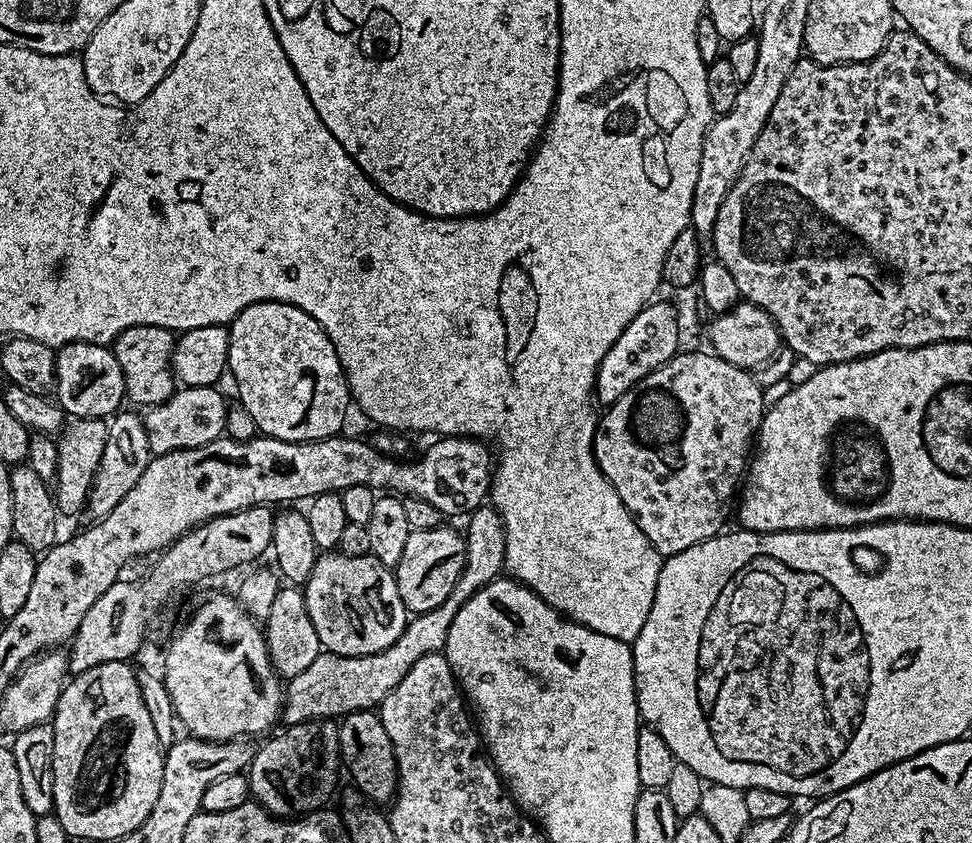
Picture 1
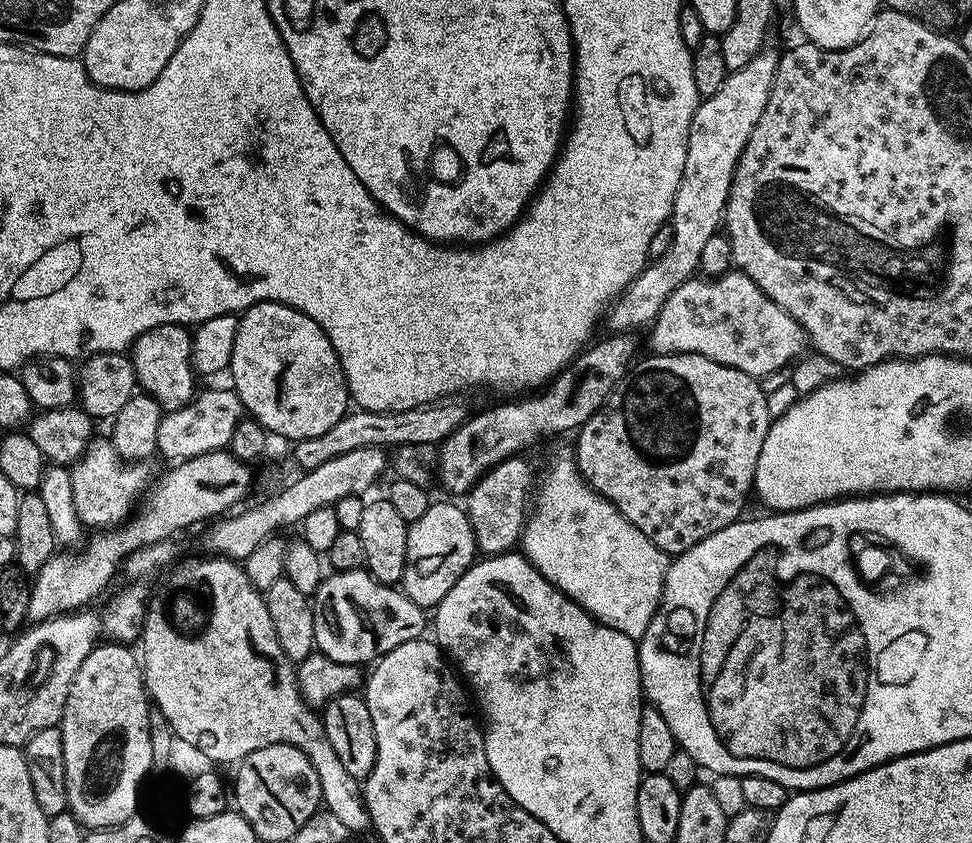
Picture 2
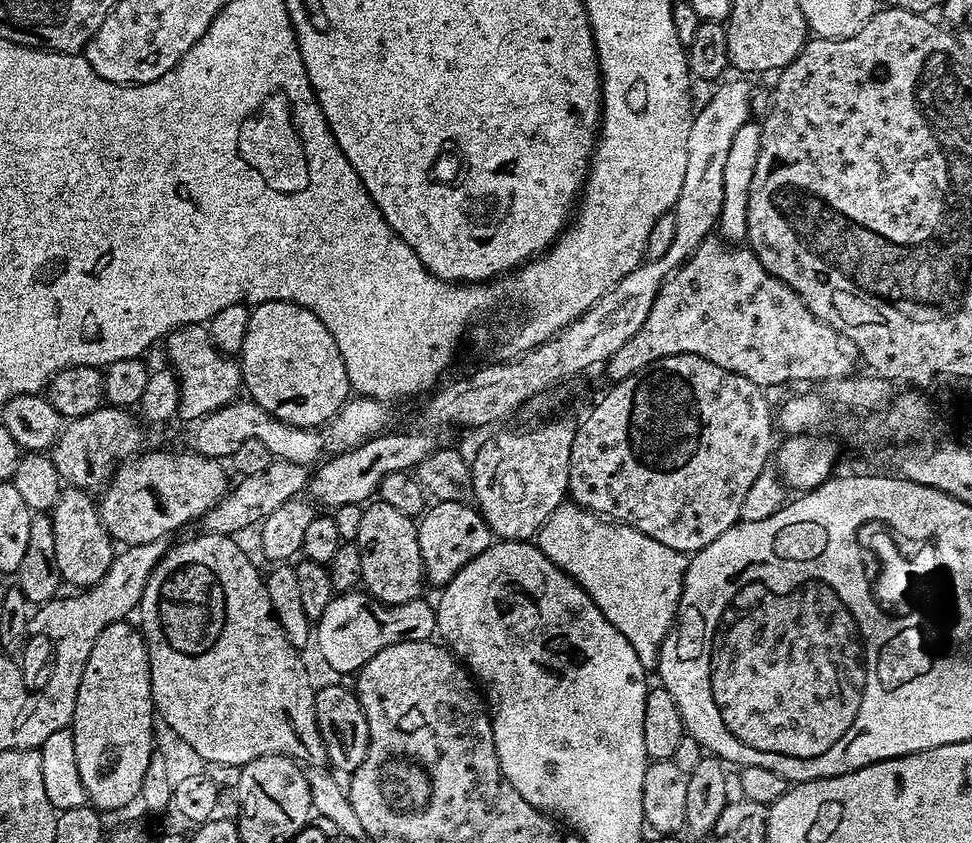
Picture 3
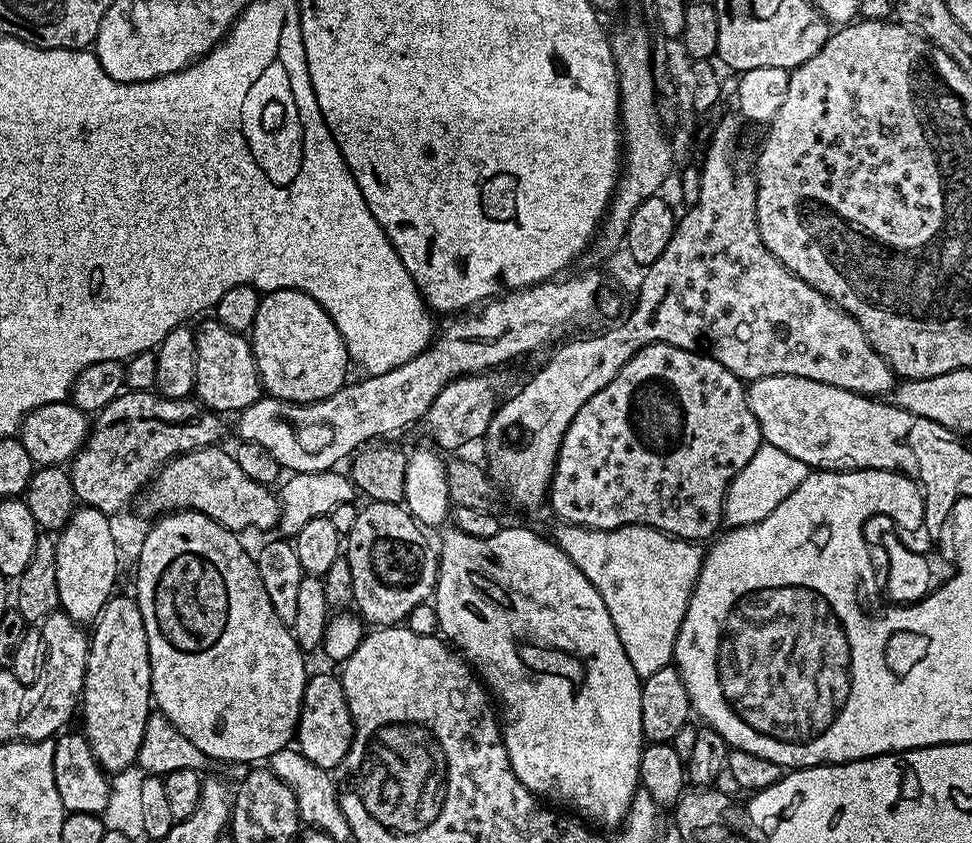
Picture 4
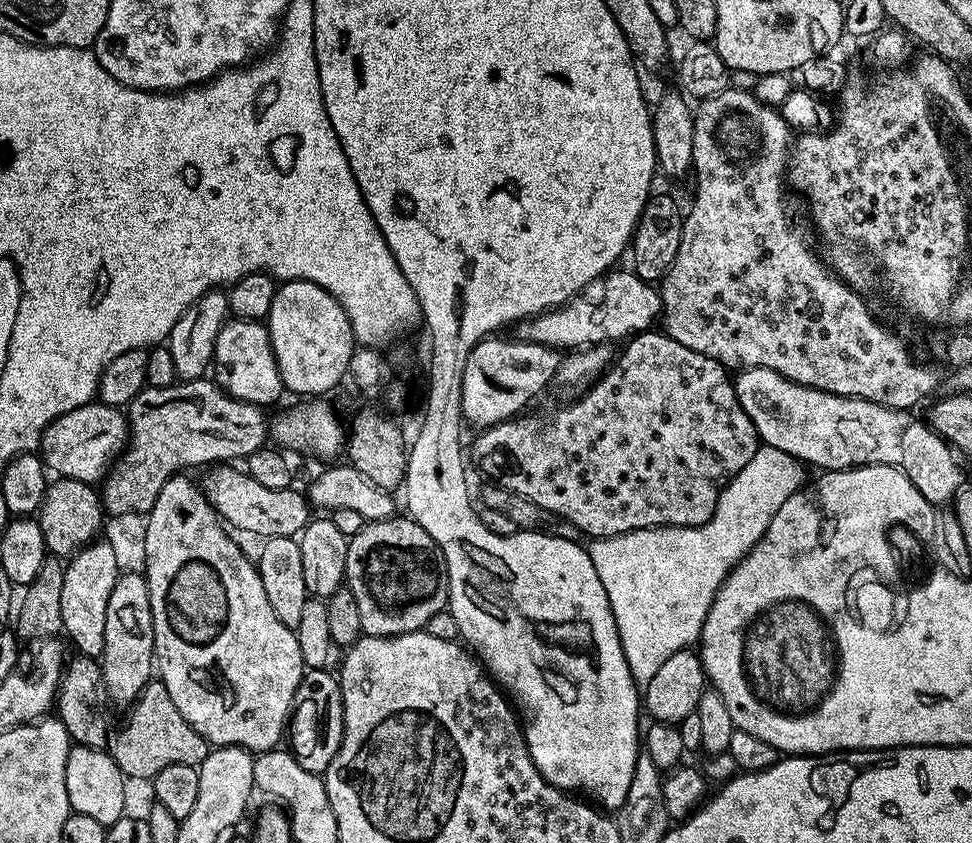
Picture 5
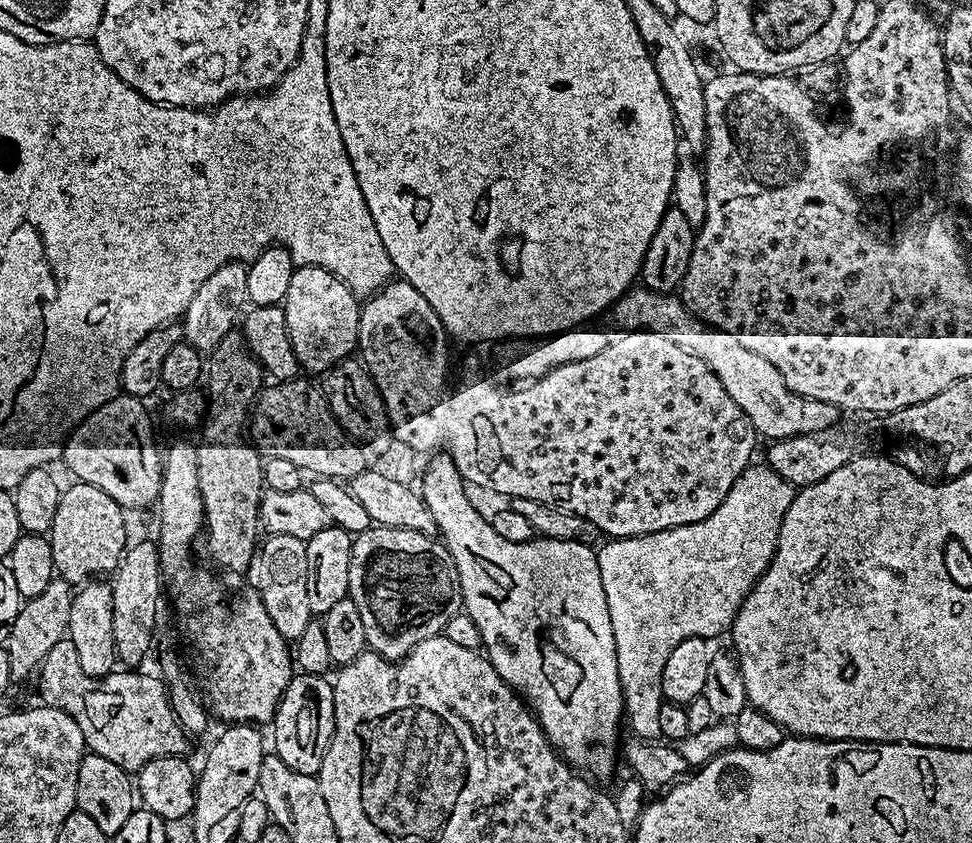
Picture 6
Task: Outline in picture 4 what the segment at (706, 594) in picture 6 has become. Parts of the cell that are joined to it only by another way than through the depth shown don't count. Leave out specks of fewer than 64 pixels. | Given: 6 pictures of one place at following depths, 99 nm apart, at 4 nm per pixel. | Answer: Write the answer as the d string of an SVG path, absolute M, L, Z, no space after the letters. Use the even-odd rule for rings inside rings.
M761 443L760 451L754 454L745 468L735 478L733 484L728 487L726 497L726 513L723 523L732 526L747 526L762 522L769 516L802 482L806 482L810 469L806 462L798 462L798 458L778 450L778 446L770 446ZM576 524L559 525L556 536L554 535L554 543L559 546L570 560L574 562L582 574L586 574L586 578L590 578L590 582L598 590L598 594L602 594L602 598L606 602L606 610L610 610L610 618L614 622L614 626L618 630L618 638L624 647L624 653L630 658L630 662L634 666L634 670L640 677L649 676L658 670L669 667L673 663L672 655L676 652L676 639L681 639L682 629L685 627L684 619L688 610L688 603L692 598L692 592L695 590L696 580L700 577L700 568L704 565L706 552L699 543L691 540L678 540L675 536L670 536L666 532L660 532L657 528L648 528L644 524L631 524L625 528L610 528L601 530L599 528L580 528Z

